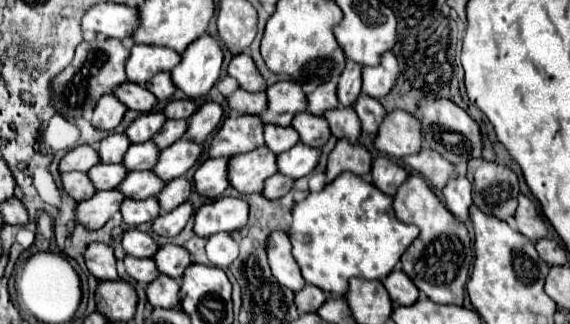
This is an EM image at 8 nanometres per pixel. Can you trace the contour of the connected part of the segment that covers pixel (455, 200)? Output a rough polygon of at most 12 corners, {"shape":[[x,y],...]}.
{"shape":[[456,177],[442,189],[450,213],[470,227],[468,207],[472,205],[470,181]]}

